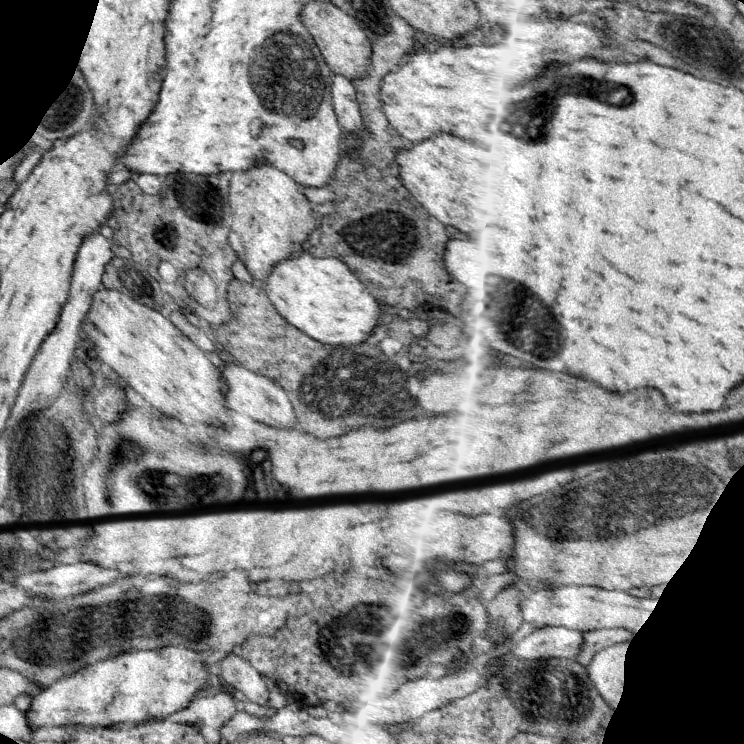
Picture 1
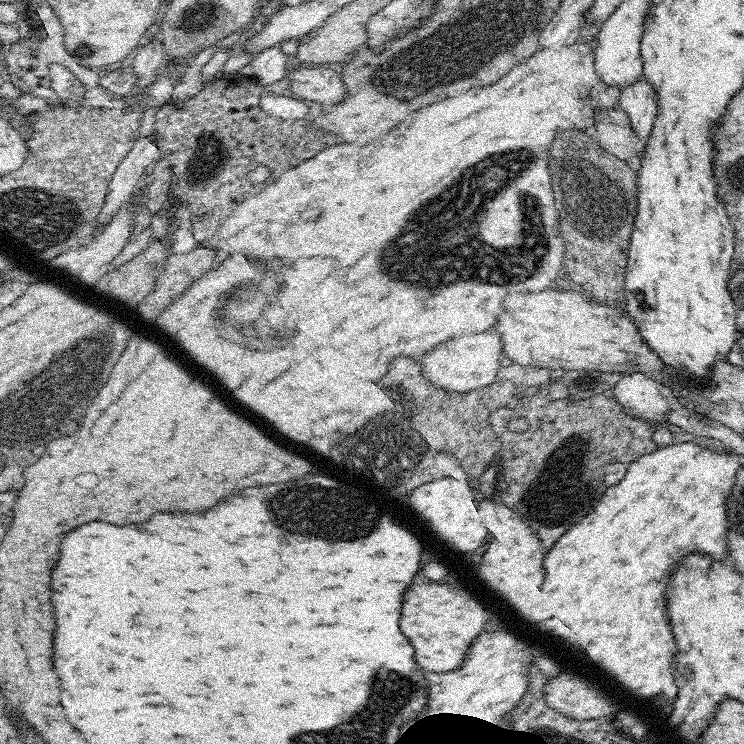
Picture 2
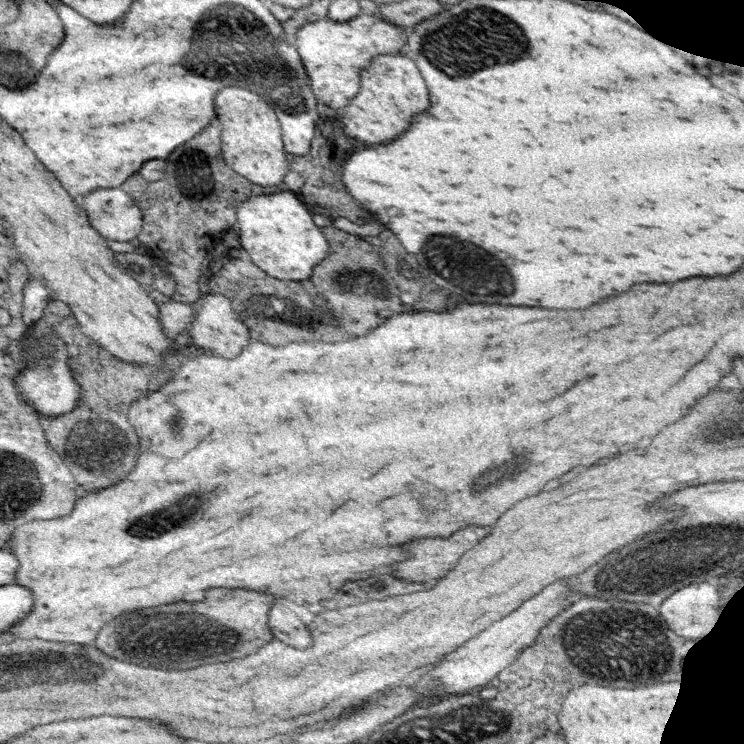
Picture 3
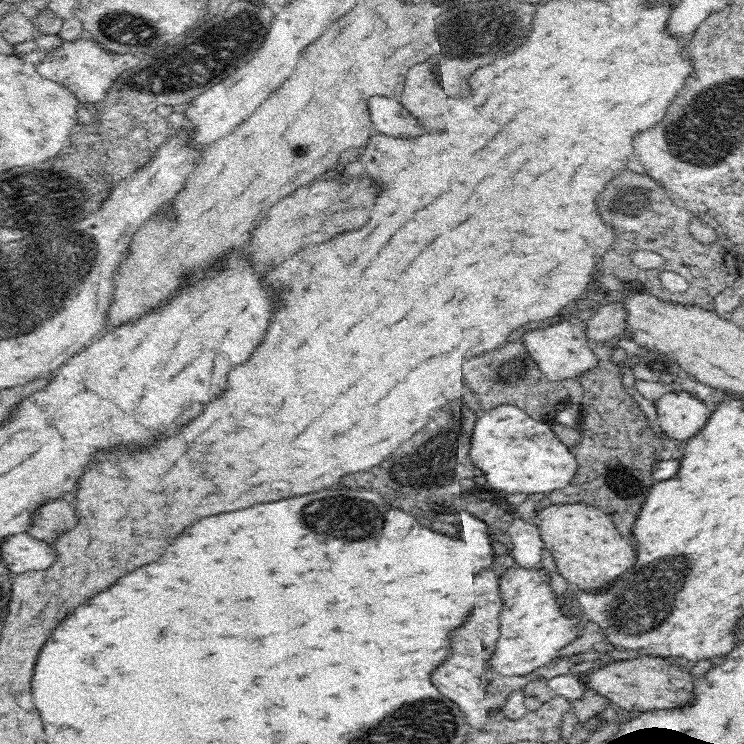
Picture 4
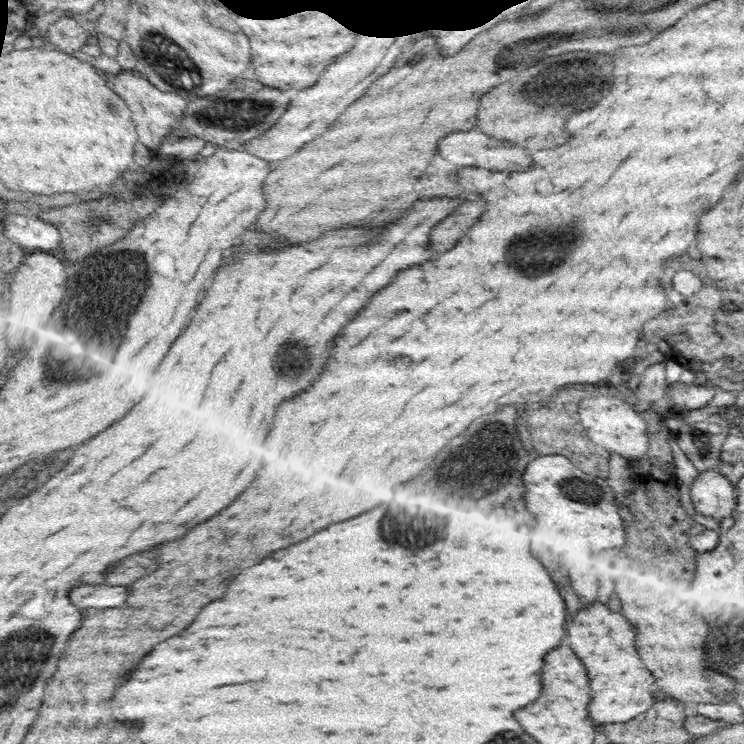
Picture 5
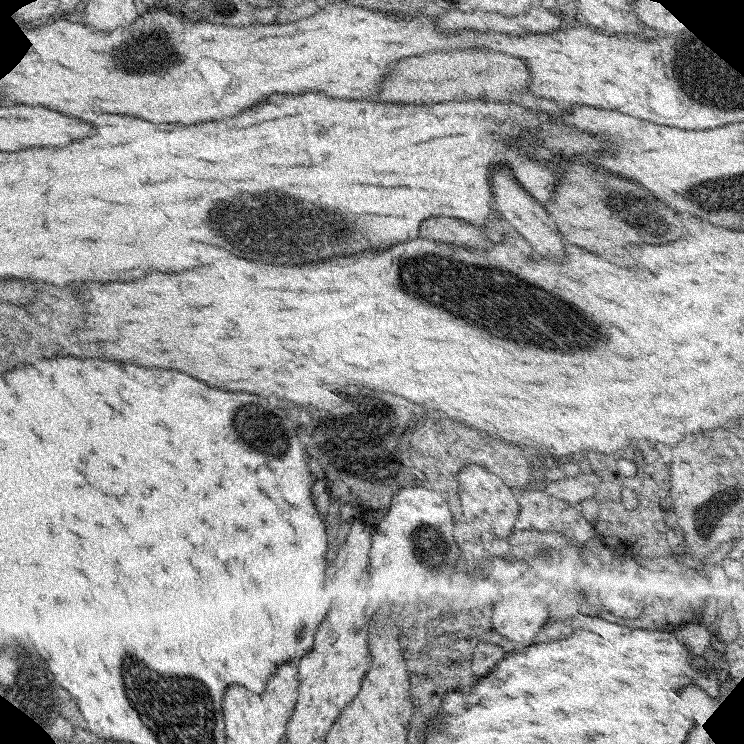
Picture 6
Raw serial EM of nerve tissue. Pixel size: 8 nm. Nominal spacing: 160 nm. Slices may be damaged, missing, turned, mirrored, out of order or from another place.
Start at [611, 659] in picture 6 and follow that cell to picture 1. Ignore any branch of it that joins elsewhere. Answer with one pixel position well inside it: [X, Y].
[230, 33]

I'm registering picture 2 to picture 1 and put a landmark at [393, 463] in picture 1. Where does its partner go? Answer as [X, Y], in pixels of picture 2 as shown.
[294, 394]

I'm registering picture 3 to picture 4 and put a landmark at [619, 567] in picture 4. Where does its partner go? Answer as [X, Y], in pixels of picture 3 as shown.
[218, 82]

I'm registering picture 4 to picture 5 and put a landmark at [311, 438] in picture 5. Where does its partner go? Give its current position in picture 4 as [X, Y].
[261, 419]

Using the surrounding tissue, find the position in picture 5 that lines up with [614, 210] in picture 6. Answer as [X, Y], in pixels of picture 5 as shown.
[563, 96]

